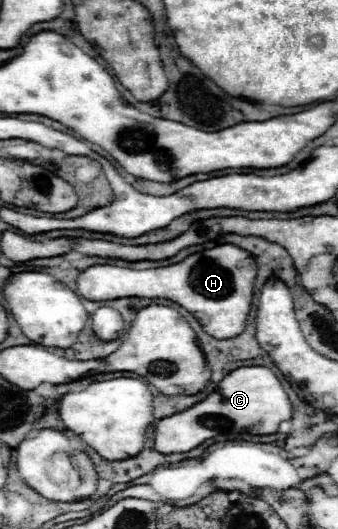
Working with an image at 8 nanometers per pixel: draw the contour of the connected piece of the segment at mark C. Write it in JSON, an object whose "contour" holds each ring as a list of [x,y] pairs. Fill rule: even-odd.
{"contour":[[[243,366],[229,372],[219,386],[201,402],[173,416],[161,418],[155,424],[155,450],[161,454],[189,452],[209,438],[227,432],[249,434],[275,434],[283,420],[293,416],[291,402],[283,390],[279,378],[265,366]]]}

